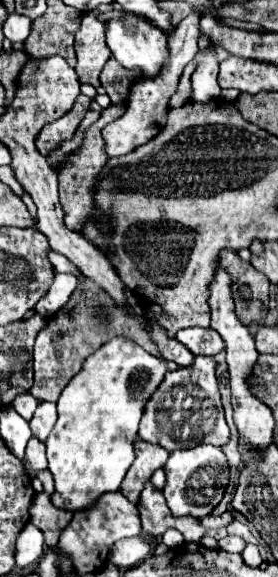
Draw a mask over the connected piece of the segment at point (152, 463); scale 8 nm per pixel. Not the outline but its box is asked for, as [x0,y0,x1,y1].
[121,439,169,501]

